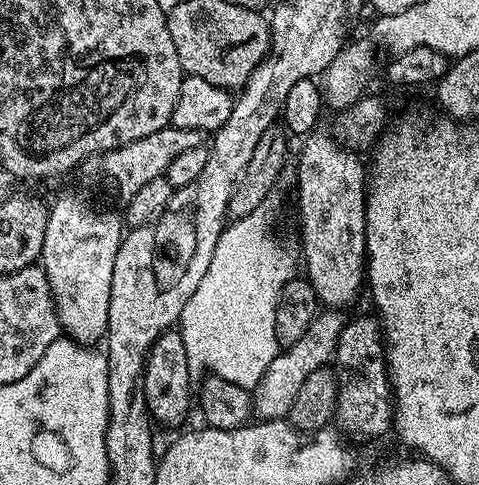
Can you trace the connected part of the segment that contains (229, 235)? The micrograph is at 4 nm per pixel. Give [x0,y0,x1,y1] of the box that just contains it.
[178,207,294,391]

